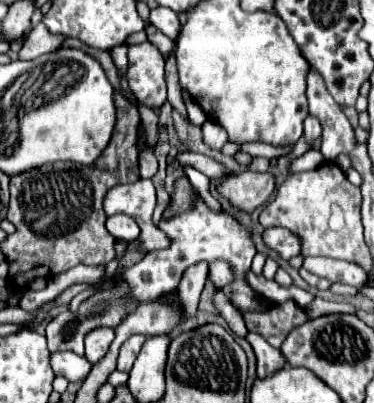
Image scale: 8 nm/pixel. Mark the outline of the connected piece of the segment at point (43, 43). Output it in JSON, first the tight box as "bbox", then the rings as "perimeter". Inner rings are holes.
{"bbox":[18,22,64,60],"perimeter":[[[42,22],[32,28],[32,32],[30,32],[28,38],[30,38],[28,44],[18,54],[20,60],[34,60],[34,58],[38,58],[42,54],[48,54],[48,52],[56,50],[64,42],[64,36],[58,38],[58,36],[50,34],[48,28]]]}

